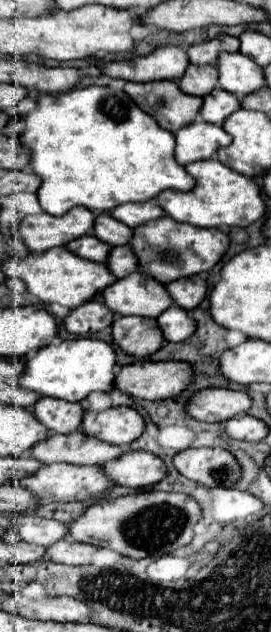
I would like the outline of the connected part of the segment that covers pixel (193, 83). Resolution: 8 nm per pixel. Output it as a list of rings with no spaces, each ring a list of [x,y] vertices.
[[[191,64],[183,78],[177,80],[179,88],[193,96],[207,96],[217,86],[217,68],[215,66],[195,66]]]

